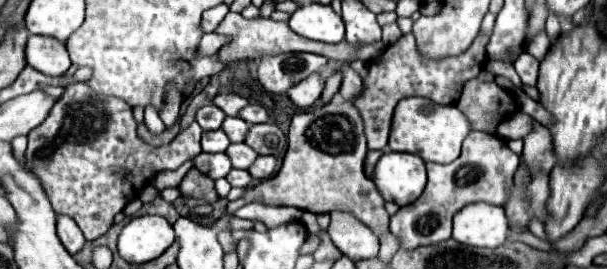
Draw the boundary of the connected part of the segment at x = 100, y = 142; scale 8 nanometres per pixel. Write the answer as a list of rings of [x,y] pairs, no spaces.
[[[79,82],[67,86],[65,94],[57,100],[45,122],[41,122],[37,128],[29,132],[25,164],[43,182],[43,188],[53,204],[53,210],[57,214],[73,218],[81,228],[83,236],[87,240],[95,240],[111,228],[113,216],[119,214],[133,198],[137,198],[141,190],[155,178],[155,174],[163,170],[177,170],[183,162],[191,160],[197,152],[201,152],[199,144],[201,134],[203,134],[201,126],[197,122],[191,122],[171,140],[171,144],[153,148],[151,144],[145,144],[137,136],[137,122],[133,118],[133,108],[117,108],[115,98],[99,96],[85,82]]]

